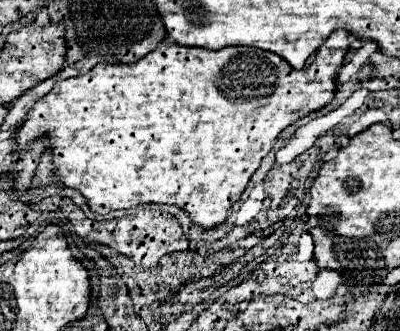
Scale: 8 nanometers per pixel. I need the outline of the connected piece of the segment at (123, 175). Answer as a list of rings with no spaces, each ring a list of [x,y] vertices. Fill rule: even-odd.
[[[345,31],[333,33],[333,37],[329,37],[329,41],[325,45],[321,45],[321,49],[313,55],[313,61],[311,61],[309,69],[305,69],[305,71],[295,71],[279,55],[261,51],[261,49],[253,49],[253,47],[225,47],[225,49],[212,51],[203,49],[203,47],[177,45],[171,39],[165,39],[153,53],[141,57],[139,61],[135,61],[131,65],[99,63],[85,75],[57,81],[55,87],[45,97],[37,99],[37,103],[29,109],[25,123],[17,131],[17,145],[19,145],[19,151],[23,151],[23,149],[29,149],[29,145],[35,143],[39,137],[47,137],[49,147],[51,147],[51,157],[53,157],[53,173],[57,175],[59,183],[65,187],[77,189],[85,197],[85,203],[89,205],[89,209],[93,213],[105,215],[105,213],[117,211],[117,209],[133,209],[141,203],[171,203],[171,205],[185,209],[189,213],[191,221],[195,225],[199,225],[201,229],[215,229],[217,225],[225,223],[231,205],[247,189],[251,175],[257,171],[261,159],[273,149],[281,131],[287,129],[289,125],[293,125],[297,119],[307,117],[309,113],[323,109],[325,105],[331,103],[331,99],[335,95],[333,93],[335,91],[335,75],[347,55],[347,39],[349,39],[349,33],[345,33]]]

